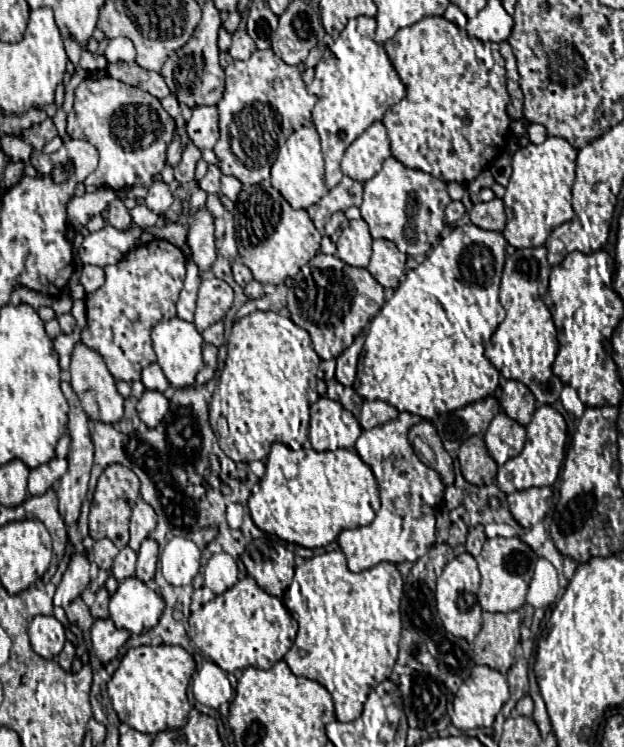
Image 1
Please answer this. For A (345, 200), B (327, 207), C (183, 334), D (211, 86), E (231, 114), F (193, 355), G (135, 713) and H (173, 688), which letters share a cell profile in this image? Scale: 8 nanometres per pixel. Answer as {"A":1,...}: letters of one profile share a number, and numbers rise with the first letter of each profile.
{"A":1,"B":1,"C":2,"D":3,"E":4,"F":2,"G":5,"H":5}

